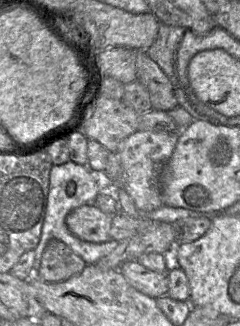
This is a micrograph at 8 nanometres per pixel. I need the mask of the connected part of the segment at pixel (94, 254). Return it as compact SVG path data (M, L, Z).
M68 161L62 165L53 165L49 175L49 191L45 215L41 230L41 237L35 250L34 273L40 265L42 253L47 243L57 239L66 244L75 254L80 256L86 265L94 264L102 257L111 253L119 241L110 240L103 243L87 242L73 235L65 222L66 216L74 209L93 204L97 194L102 190L101 177L93 173L88 165L76 164Z

